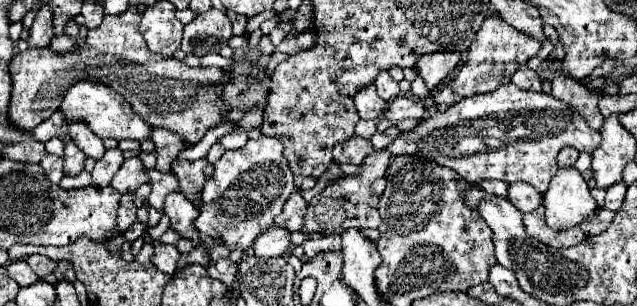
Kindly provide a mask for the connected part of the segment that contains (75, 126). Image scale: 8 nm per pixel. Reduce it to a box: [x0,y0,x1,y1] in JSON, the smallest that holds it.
[69,122,105,160]

